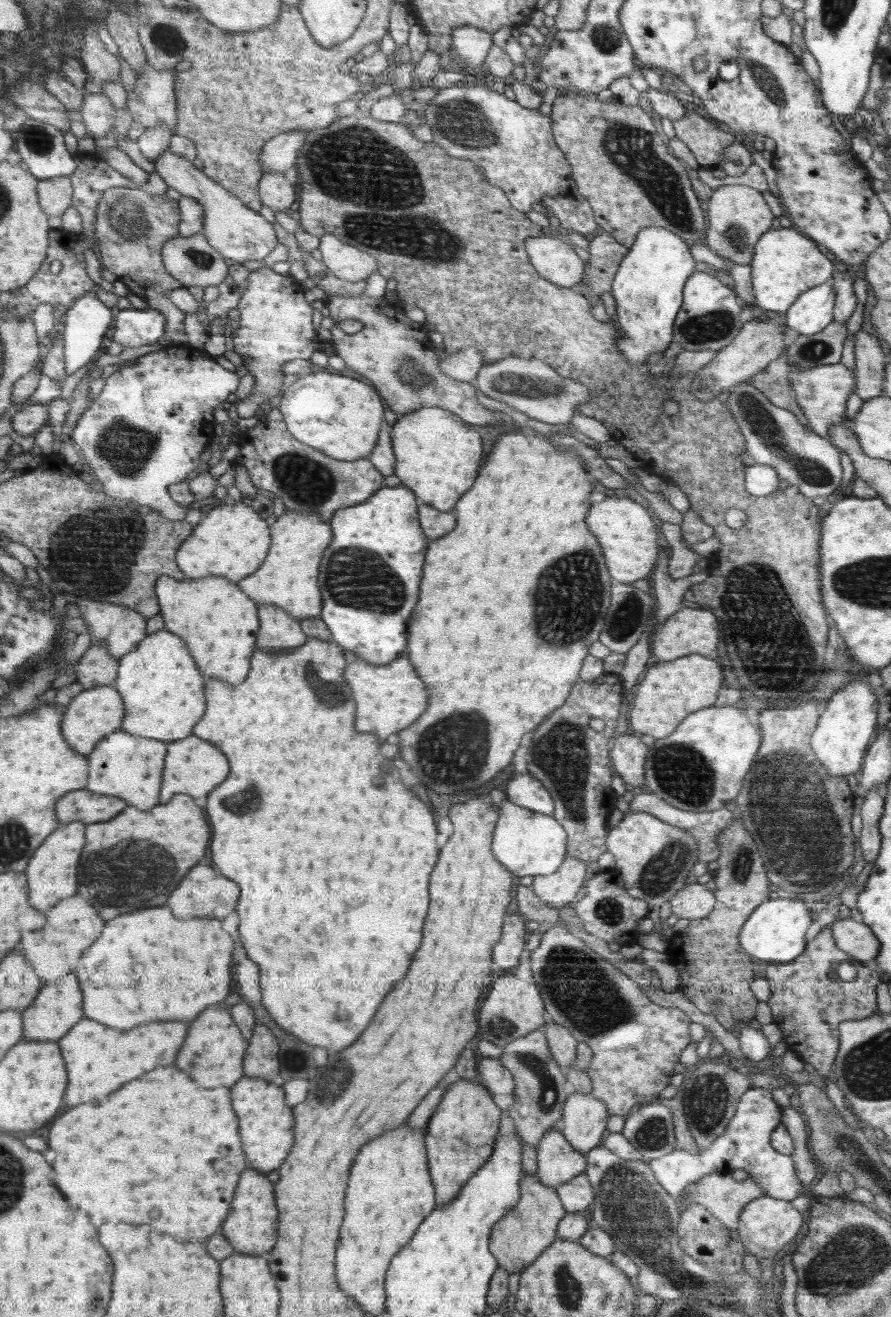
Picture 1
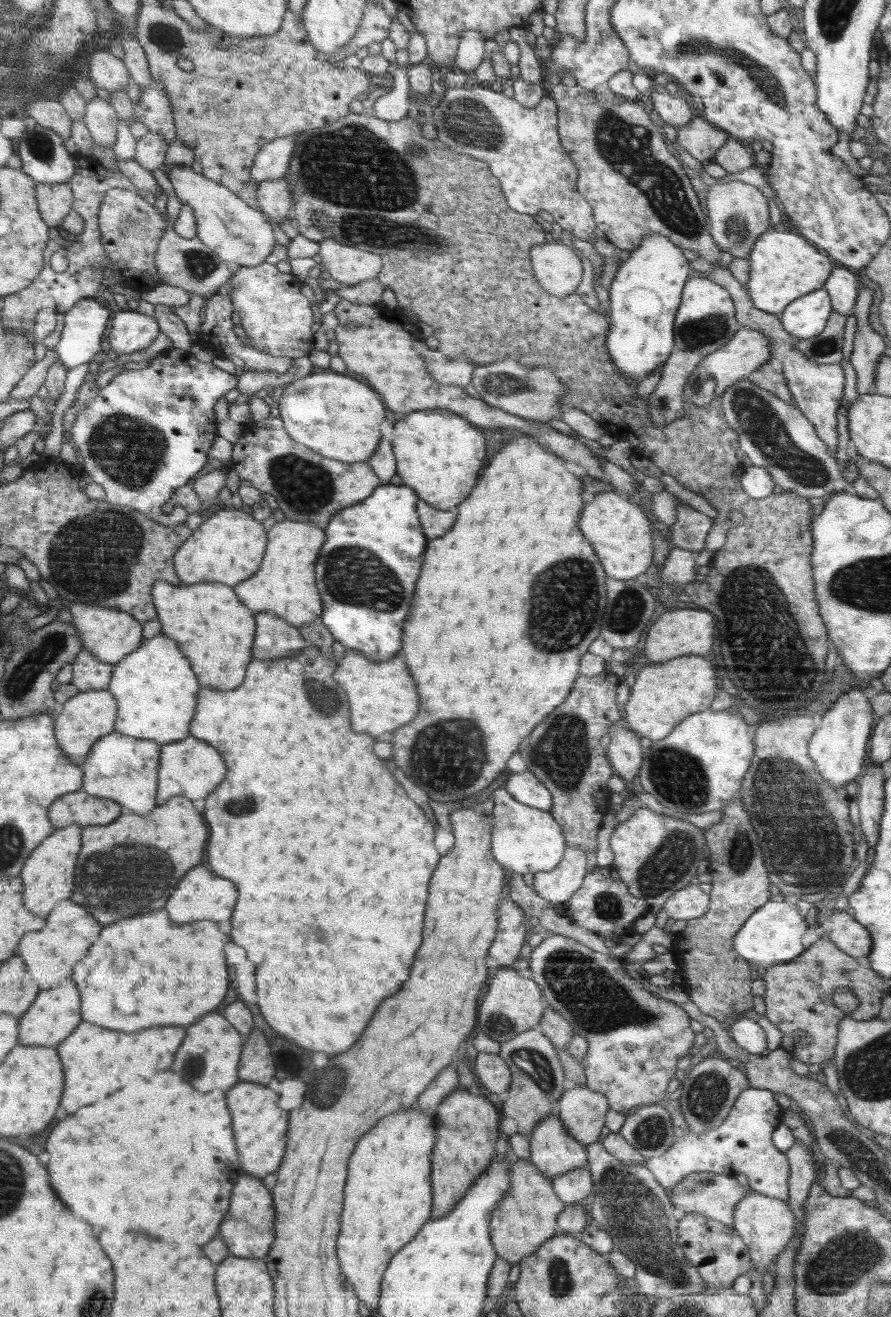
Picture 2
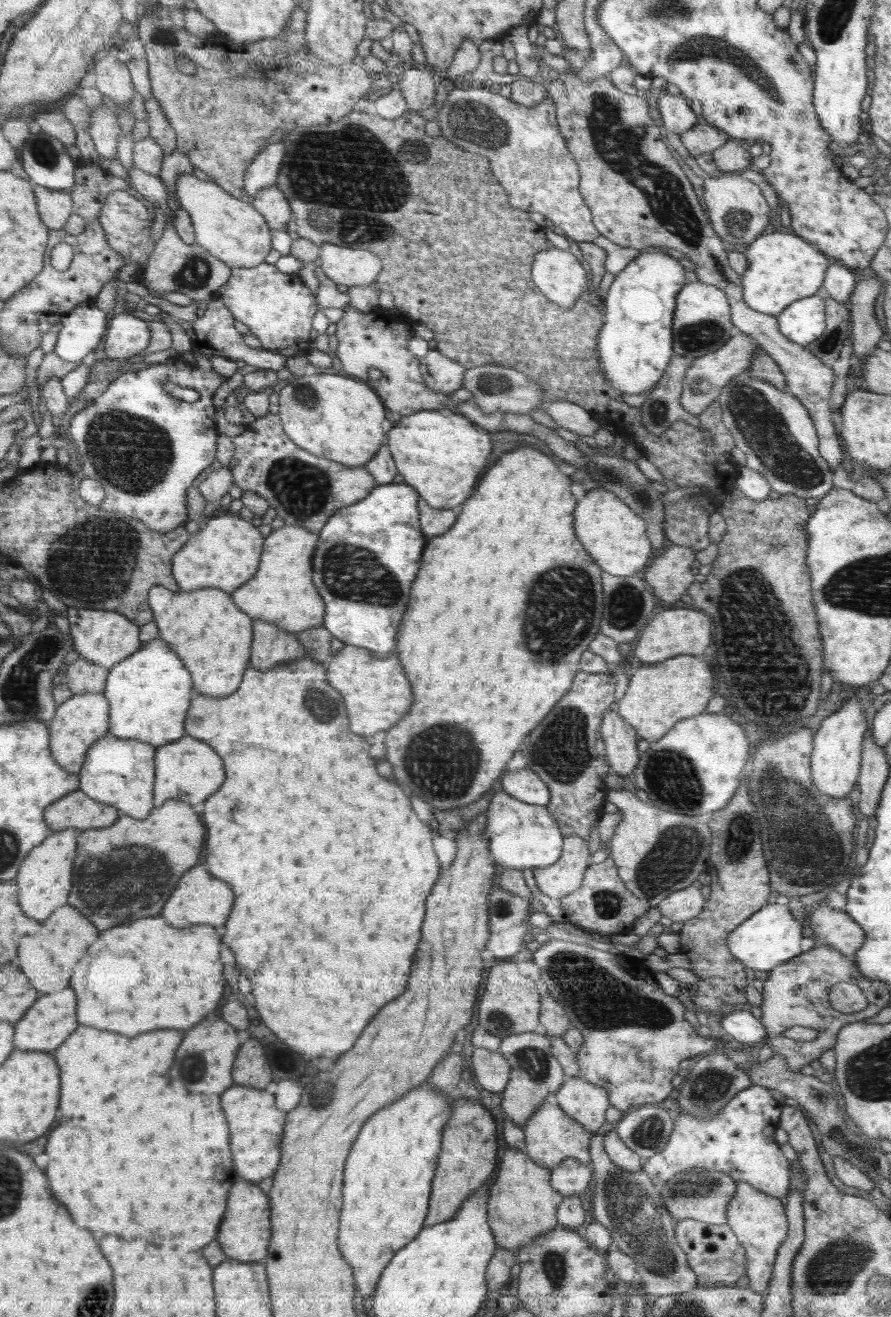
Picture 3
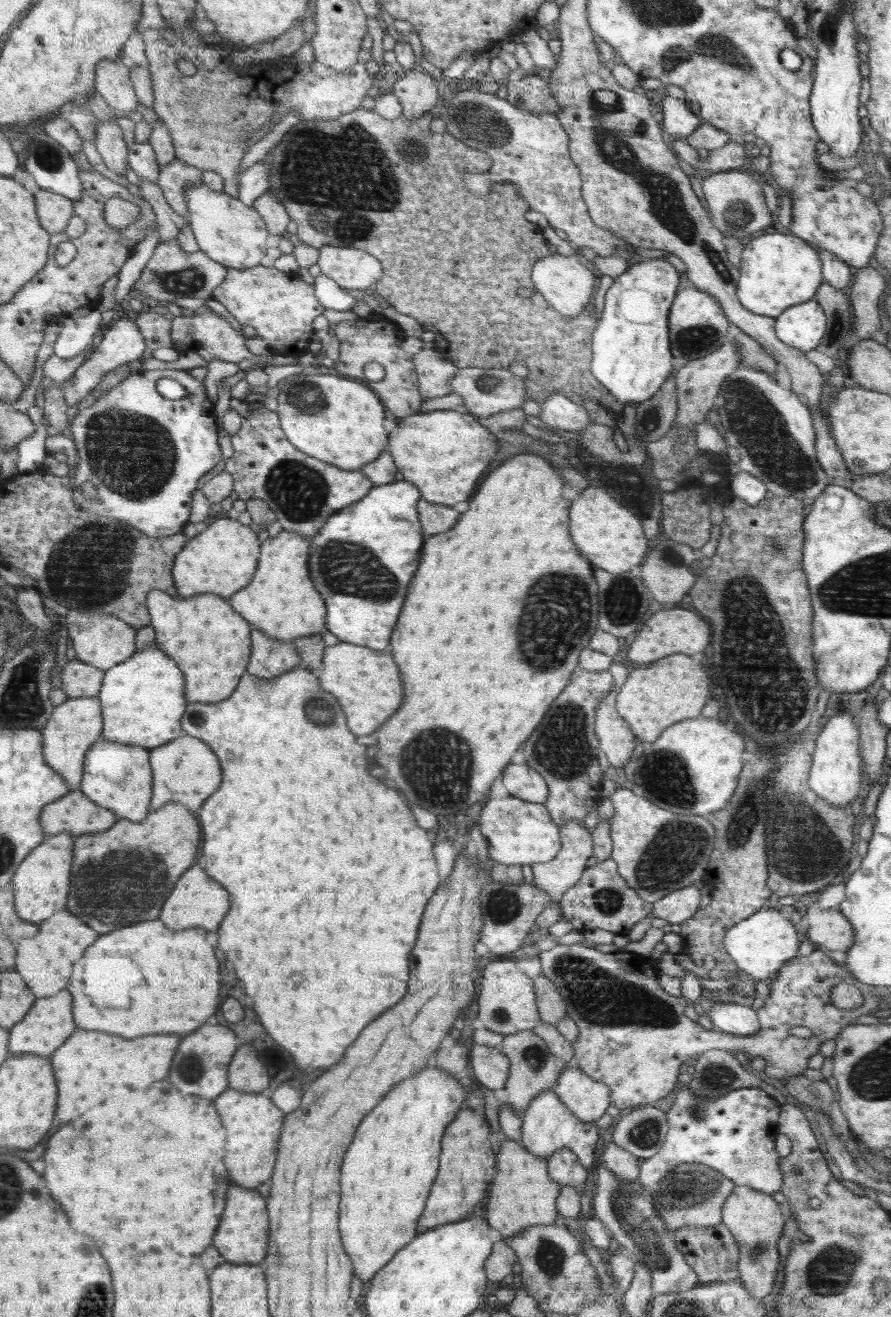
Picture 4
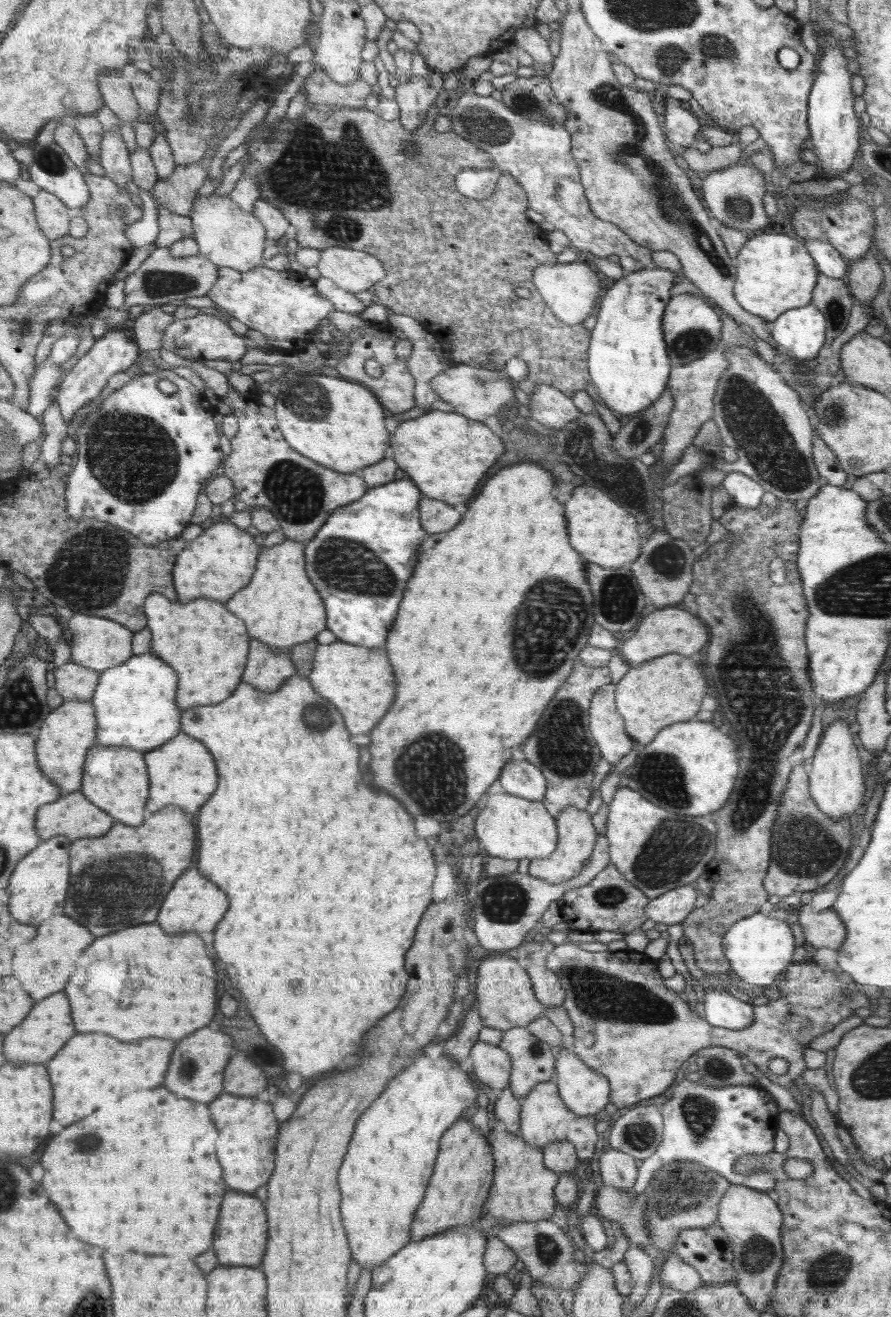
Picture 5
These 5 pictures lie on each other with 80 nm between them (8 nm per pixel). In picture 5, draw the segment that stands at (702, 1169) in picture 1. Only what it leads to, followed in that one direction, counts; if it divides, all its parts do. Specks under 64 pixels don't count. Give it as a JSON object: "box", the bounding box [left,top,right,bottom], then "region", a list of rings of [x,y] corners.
{"box":[629,1078,781,1198],"region":[[[680,1078],[674,1085],[672,1097],[659,1110],[663,1116],[663,1139],[654,1154],[639,1167],[636,1182],[629,1189],[634,1197],[638,1198],[645,1191],[655,1172],[674,1161],[700,1162],[722,1174],[729,1183],[760,1192],[768,1193],[774,1188],[774,1175],[766,1171],[743,1175],[735,1169],[742,1156],[768,1154],[774,1150],[781,1111],[764,1088],[759,1085],[717,1088]]]}

